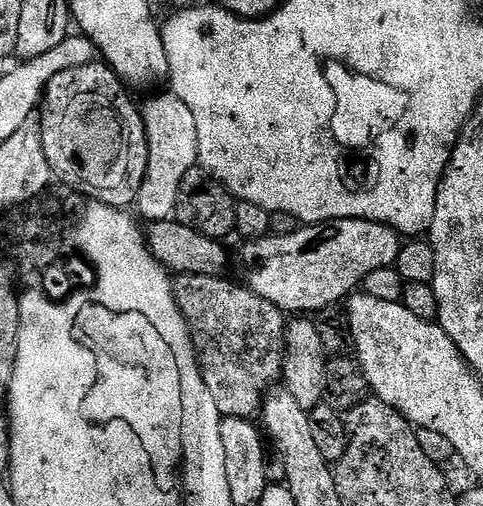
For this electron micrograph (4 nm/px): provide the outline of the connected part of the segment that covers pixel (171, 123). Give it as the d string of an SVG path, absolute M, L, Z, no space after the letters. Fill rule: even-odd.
M152 96L139 109L139 119L144 122L145 138L148 139L148 165L144 180L136 195L135 211L145 216L145 221L167 220L176 211L178 186L191 168L197 167L196 127L194 114L177 96Z

